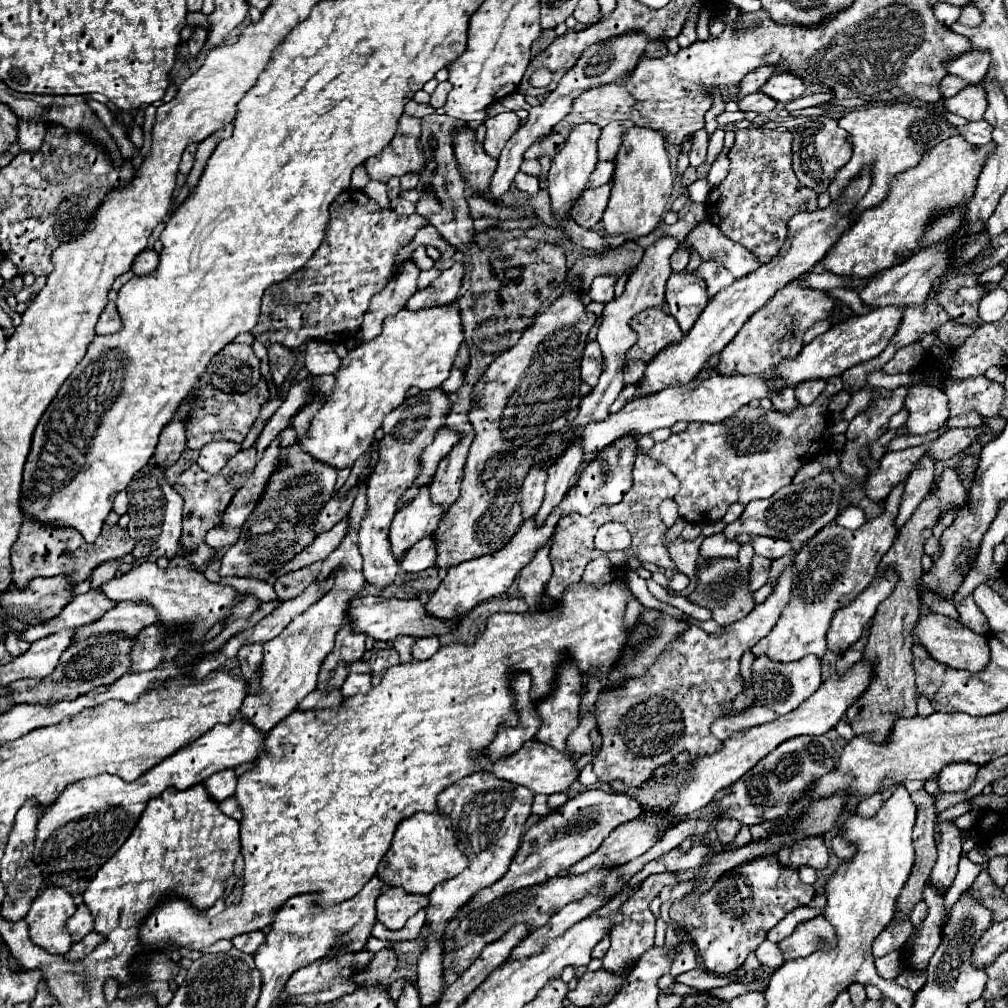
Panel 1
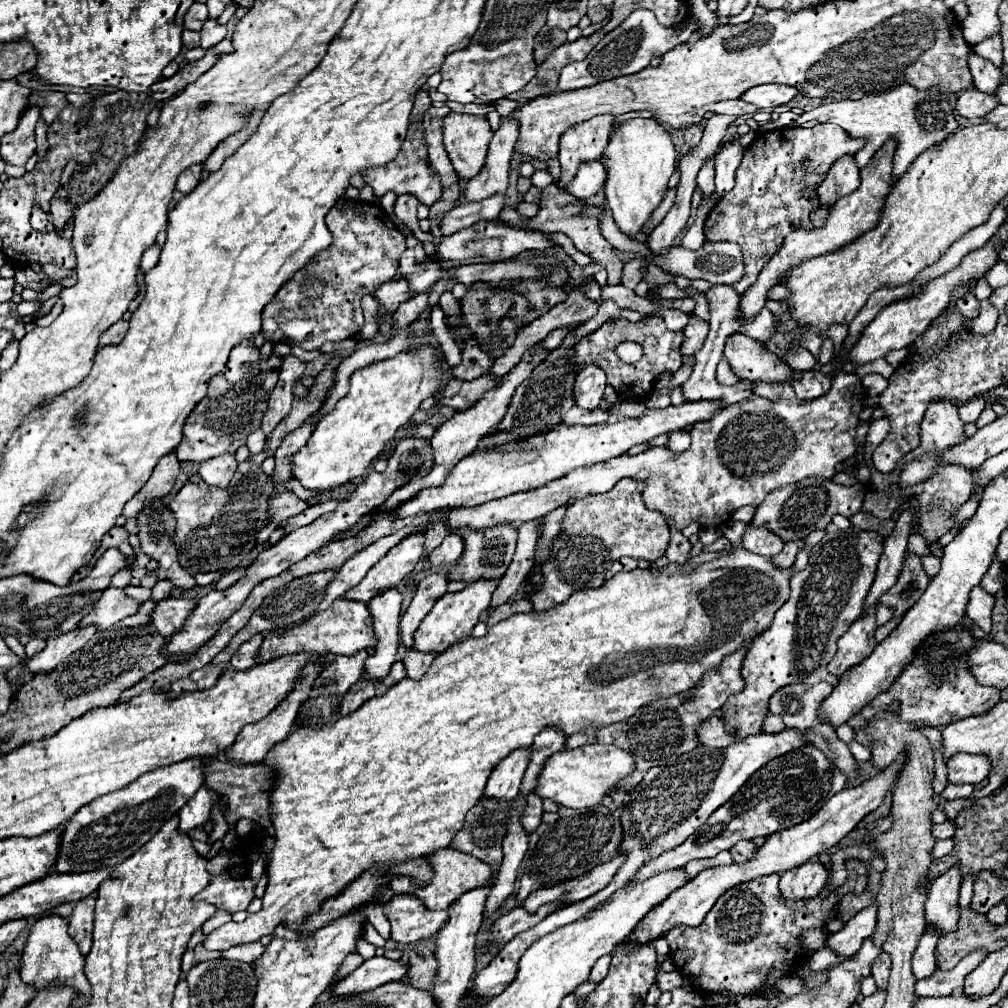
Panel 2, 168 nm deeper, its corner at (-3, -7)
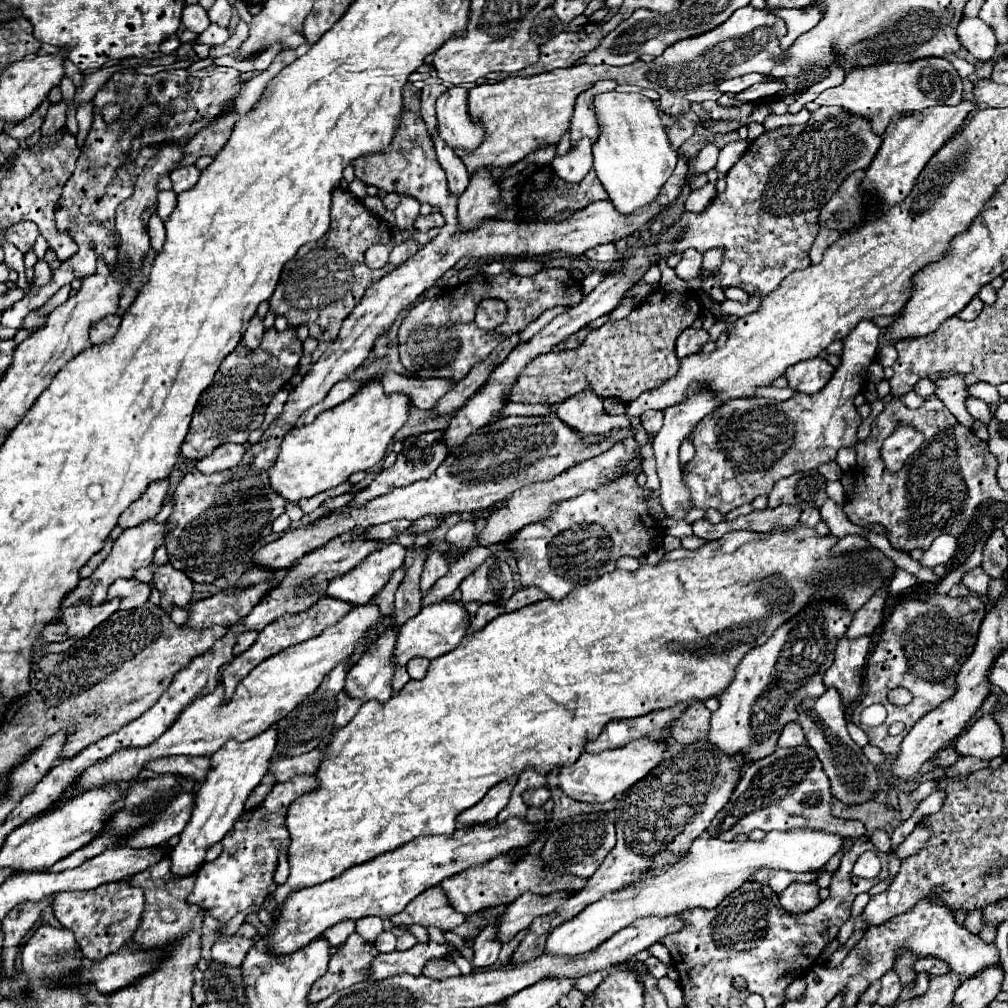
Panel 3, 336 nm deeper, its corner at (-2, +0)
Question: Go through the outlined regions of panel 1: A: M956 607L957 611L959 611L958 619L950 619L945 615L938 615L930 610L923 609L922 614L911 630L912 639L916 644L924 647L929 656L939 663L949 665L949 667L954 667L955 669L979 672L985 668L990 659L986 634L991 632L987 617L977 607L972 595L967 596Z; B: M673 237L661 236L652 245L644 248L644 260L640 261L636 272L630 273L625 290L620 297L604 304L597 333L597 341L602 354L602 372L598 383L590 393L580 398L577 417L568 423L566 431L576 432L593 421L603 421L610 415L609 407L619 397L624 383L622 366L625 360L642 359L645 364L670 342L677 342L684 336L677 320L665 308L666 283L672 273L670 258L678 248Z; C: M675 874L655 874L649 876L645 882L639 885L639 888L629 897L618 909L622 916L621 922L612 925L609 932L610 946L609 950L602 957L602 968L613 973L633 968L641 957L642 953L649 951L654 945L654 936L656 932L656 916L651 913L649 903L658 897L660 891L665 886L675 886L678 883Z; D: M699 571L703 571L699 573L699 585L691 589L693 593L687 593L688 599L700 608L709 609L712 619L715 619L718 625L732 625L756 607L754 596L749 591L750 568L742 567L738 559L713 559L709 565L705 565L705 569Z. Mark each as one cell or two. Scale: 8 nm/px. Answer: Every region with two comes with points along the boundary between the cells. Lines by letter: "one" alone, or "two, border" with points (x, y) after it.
A: two, border (957, 620), (966, 627), (985, 636)
B: two, border (664, 307), (659, 305), (645, 308), (628, 321), (637, 336), (625, 353), (626, 359)
C: one
D: one

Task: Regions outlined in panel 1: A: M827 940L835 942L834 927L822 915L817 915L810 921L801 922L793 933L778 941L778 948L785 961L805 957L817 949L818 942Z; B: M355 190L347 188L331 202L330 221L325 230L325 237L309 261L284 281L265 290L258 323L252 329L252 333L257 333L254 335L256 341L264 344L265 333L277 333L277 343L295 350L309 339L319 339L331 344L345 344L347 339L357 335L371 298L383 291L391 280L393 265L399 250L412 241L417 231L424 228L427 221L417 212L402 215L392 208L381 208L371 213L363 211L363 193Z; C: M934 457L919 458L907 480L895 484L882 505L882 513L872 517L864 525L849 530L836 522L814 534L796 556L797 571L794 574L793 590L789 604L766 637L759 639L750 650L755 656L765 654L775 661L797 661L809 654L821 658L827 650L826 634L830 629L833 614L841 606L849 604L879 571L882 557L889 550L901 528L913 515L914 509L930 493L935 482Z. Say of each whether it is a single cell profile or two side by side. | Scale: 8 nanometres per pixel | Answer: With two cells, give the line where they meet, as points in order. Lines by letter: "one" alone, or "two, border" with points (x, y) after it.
A: one
B: one
C: two, border (906, 480), (895, 519), (895, 524), (898, 527)

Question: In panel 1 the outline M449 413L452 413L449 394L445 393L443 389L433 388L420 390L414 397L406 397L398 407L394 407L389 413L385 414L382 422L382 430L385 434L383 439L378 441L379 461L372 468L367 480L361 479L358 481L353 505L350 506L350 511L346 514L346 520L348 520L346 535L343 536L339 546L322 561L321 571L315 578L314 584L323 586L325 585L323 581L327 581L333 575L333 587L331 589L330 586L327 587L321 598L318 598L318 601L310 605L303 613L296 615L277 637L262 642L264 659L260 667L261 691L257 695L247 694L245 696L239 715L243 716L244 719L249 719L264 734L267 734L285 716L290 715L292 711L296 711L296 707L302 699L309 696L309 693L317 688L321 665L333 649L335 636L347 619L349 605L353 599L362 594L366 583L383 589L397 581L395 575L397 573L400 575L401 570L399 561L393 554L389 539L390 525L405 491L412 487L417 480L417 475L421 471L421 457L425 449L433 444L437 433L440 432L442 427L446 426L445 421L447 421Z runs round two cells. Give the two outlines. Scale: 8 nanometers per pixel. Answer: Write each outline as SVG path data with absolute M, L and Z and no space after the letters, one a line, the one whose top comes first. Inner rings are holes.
M443 389L420 390L414 397L406 397L385 414L382 422L383 439L378 441L379 461L372 468L367 488L367 506L365 516L360 521L358 546L362 556L362 573L370 585L383 589L397 581L395 575L401 570L395 558L389 539L390 525L399 508L405 491L412 487L421 471L421 457L452 413L449 394Z
M361 479L355 488L355 496L350 511L346 514L348 529L339 546L322 561L322 568L314 584L325 585L333 575L333 587L310 605L303 613L296 615L289 625L274 639L262 642L264 659L260 667L261 691L257 695L247 694L240 710L240 716L249 719L264 734L285 716L296 711L302 699L317 688L319 670L327 655L331 653L337 632L346 621L349 605L353 599L362 594L367 581L362 573L362 556L358 546L360 521L365 516L367 506L366 480Z

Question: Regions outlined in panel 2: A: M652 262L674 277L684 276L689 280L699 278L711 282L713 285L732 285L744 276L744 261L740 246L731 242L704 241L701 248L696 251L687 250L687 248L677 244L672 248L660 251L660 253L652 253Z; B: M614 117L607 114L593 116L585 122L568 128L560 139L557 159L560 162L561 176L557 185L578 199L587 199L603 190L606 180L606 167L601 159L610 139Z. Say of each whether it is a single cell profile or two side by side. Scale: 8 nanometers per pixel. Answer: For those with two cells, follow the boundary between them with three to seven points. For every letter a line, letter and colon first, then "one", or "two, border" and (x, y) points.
A: one
B: two, border (601, 160), (585, 160), (577, 168), (575, 174), (564, 188)

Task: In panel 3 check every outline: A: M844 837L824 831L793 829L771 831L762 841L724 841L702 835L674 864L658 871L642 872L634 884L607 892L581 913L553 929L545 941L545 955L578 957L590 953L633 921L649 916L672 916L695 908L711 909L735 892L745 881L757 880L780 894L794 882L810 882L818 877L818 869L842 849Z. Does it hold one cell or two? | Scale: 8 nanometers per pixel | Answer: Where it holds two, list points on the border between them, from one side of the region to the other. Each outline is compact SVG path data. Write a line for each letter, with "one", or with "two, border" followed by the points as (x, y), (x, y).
A: two, border (815, 872), (811, 870), (791, 871), (782, 868), (762, 867), (752, 877), (753, 879)

